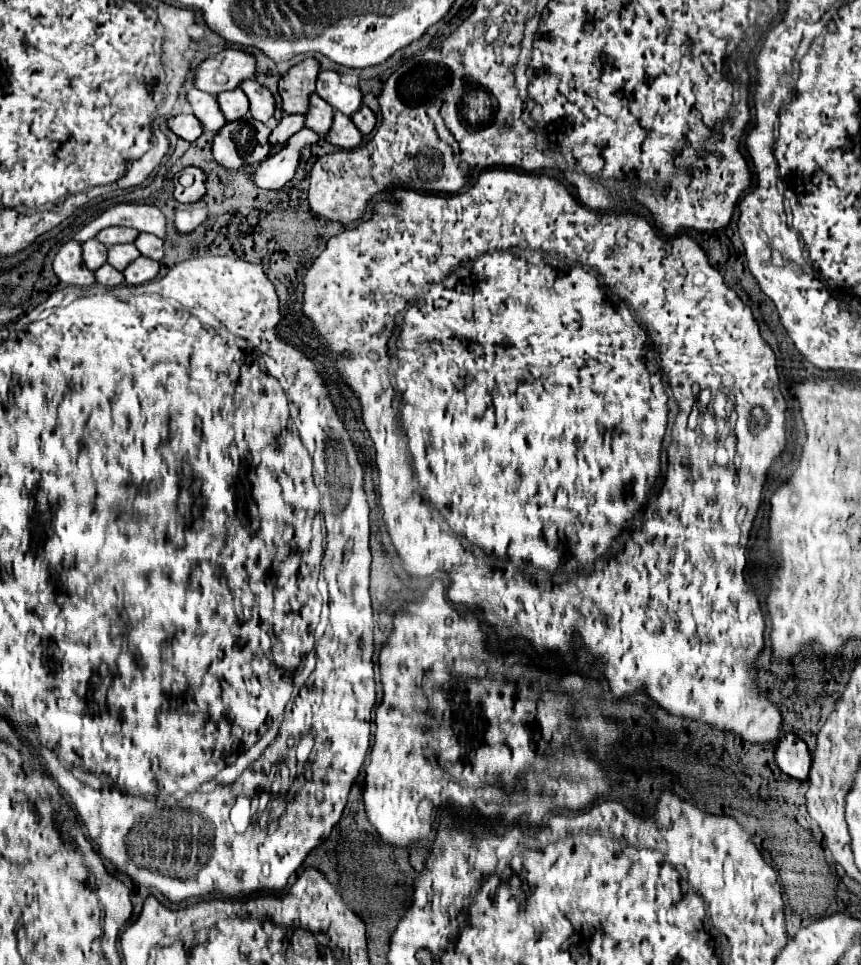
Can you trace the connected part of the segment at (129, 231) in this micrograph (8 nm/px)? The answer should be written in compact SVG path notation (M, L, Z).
M106 228L100 230L96 240L102 242L104 246L114 246L114 244L122 244L122 242L134 242L134 238L138 238L138 230L134 228Z

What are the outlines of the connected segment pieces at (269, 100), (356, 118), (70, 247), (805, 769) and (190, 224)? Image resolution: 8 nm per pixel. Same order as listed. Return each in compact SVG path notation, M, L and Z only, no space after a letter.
M246 80L246 82L240 84L240 88L246 92L246 96L250 100L250 114L256 120L268 122L274 116L274 112L276 112L274 94L266 86L256 82L256 80Z
M362 106L362 108L352 116L352 122L356 124L356 128L358 128L364 136L368 136L368 134L374 130L374 126L376 126L376 114L374 114L368 106Z
M68 240L54 258L54 272L64 284L74 286L90 286L96 282L94 272L86 268L82 262L82 242Z
M794 732L784 734L776 746L776 764L782 772L796 780L806 780L812 766L812 752Z
M192 206L192 208L180 208L176 212L176 228L178 232L186 234L192 232L196 226L200 226L208 218L208 208L206 206Z

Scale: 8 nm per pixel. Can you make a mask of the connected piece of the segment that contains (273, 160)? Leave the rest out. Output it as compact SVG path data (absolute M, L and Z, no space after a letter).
M302 128L300 132L296 132L280 152L266 158L258 166L258 170L254 172L256 186L266 190L278 190L288 184L300 166L302 150L310 144L316 144L318 140L320 136L314 134L310 128Z

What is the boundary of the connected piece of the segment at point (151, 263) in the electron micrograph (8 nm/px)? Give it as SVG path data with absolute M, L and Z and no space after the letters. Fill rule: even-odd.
M140 256L128 264L128 268L124 270L124 278L126 284L144 284L150 282L158 274L158 270L160 270L160 262Z

